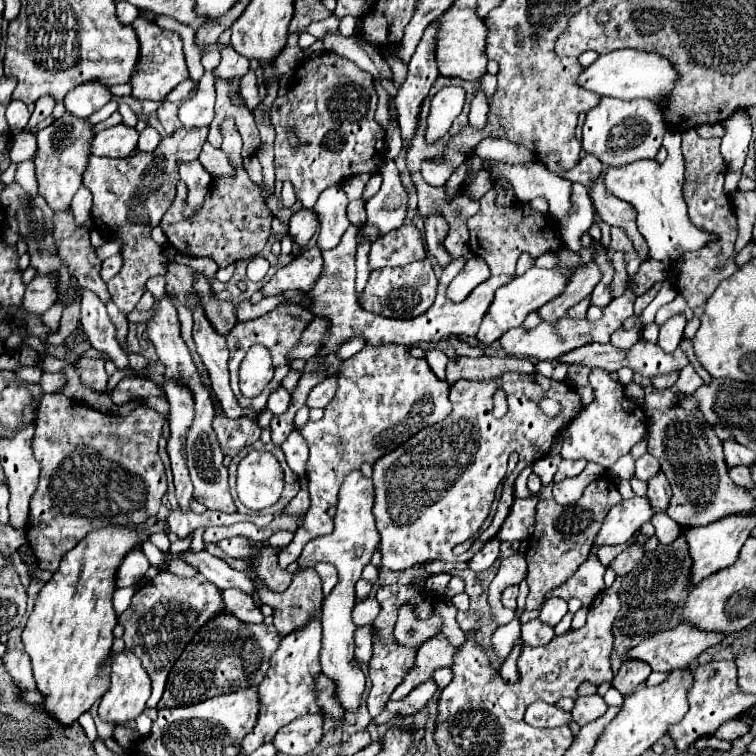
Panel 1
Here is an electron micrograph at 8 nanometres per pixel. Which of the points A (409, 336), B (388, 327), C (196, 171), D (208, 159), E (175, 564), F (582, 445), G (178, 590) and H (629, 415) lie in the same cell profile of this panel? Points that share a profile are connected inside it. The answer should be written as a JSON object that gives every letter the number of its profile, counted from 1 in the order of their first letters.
{"A":1,"B":1,"C":2,"D":3,"E":4,"F":5,"G":6,"H":5}

